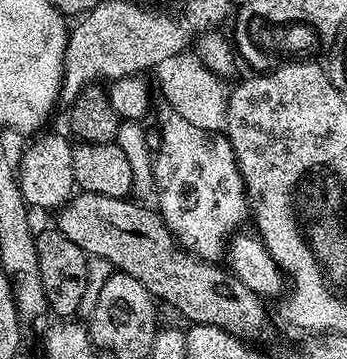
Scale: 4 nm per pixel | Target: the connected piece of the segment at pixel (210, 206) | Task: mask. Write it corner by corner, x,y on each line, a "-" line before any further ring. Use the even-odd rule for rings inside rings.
163,107
160,111
157,126
161,133
161,147
153,157
154,188
159,193
157,208
163,216
163,222
182,249
205,261
218,262
219,256
228,252
229,238
236,232
234,229
249,217
247,188
243,186
243,176
237,167
233,147
227,142
226,136
193,127
170,107

